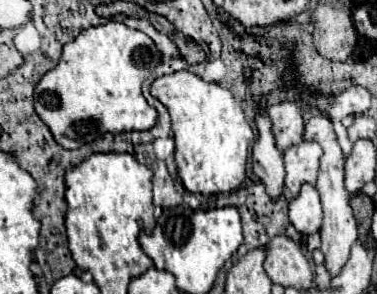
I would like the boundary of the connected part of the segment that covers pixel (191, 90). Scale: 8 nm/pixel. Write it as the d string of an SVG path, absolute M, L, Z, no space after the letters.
M177 71L157 77L151 83L151 95L157 97L171 115L175 163L185 189L205 197L237 189L245 179L249 145L255 135L231 91L219 83L207 83L191 71Z

